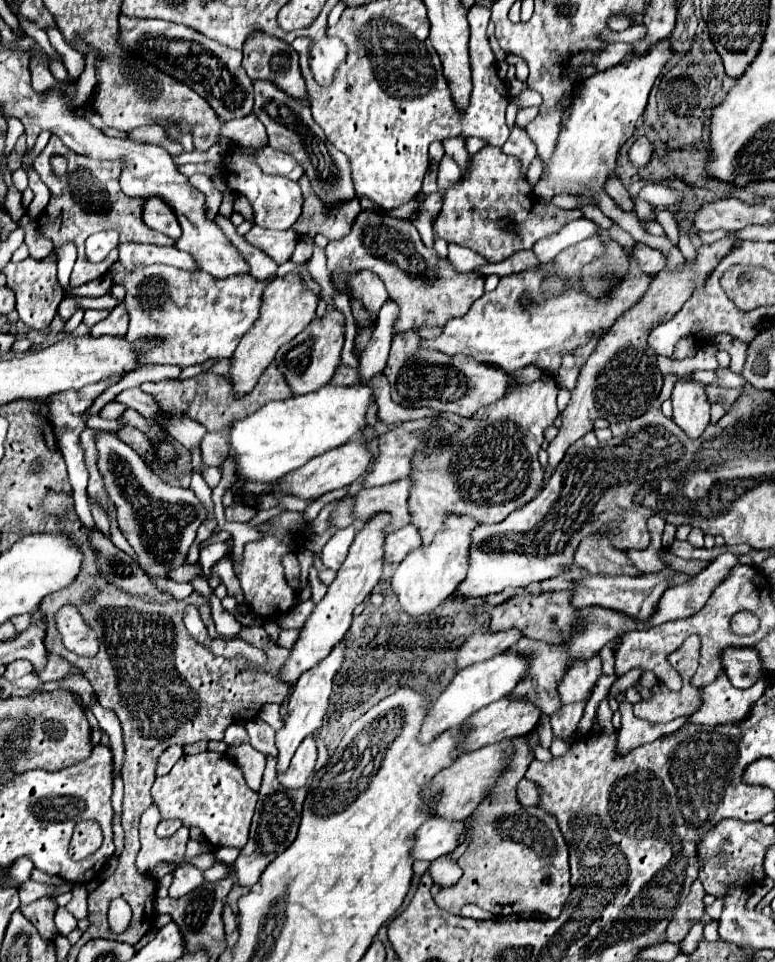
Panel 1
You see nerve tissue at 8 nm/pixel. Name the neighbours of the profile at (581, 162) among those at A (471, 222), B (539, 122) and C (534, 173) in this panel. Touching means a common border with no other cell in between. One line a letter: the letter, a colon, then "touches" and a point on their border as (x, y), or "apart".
A: touches (539, 199)
B: touches (554, 150)
C: touches (539, 180)

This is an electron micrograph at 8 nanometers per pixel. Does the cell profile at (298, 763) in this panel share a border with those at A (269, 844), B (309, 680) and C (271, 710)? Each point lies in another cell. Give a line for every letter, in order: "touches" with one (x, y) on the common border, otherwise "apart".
A: touches (286, 787)
B: touches (294, 752)
C: apart

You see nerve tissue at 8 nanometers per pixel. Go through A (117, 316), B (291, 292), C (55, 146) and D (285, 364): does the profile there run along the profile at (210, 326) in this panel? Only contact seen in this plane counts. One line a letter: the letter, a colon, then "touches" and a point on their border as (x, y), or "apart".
A: touches (127, 317)
B: touches (254, 321)
C: touches (111, 266)
D: apart

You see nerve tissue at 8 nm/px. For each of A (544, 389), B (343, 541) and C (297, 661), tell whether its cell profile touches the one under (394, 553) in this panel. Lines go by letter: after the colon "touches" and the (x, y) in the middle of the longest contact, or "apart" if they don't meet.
A: touches (418, 532)
B: apart
C: touches (383, 548)

